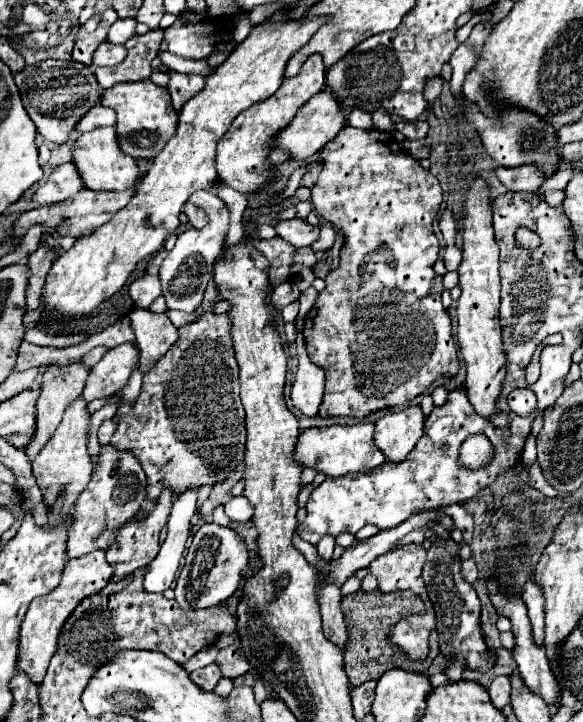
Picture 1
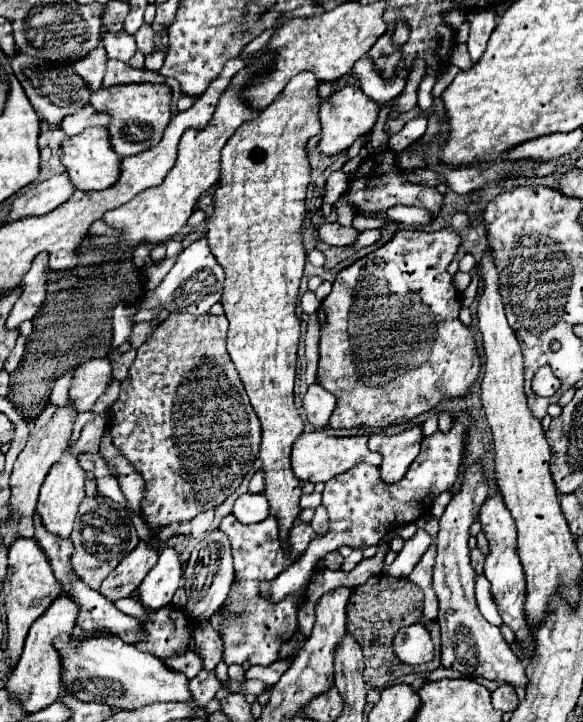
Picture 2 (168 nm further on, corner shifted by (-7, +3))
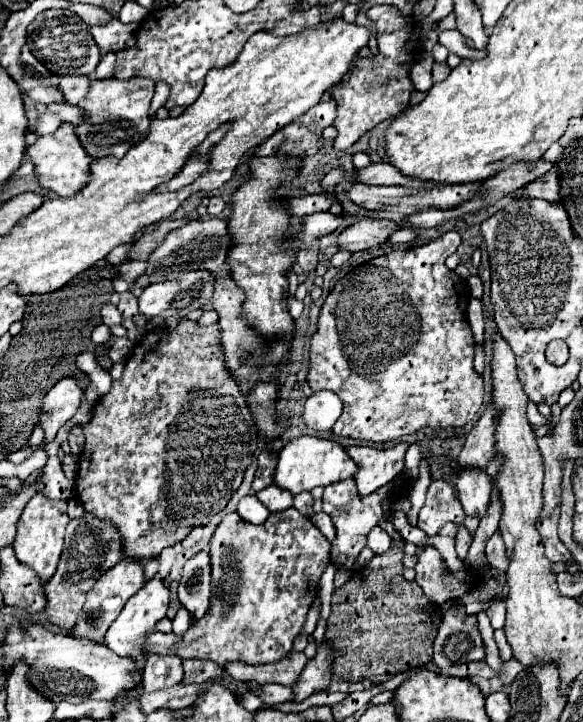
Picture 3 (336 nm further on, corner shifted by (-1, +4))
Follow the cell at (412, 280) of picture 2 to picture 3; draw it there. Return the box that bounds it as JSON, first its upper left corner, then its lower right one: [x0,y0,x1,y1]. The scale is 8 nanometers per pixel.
[307,231,483,443]

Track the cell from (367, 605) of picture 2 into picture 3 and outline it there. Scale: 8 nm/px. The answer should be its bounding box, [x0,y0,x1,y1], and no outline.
[325,569,443,685]

